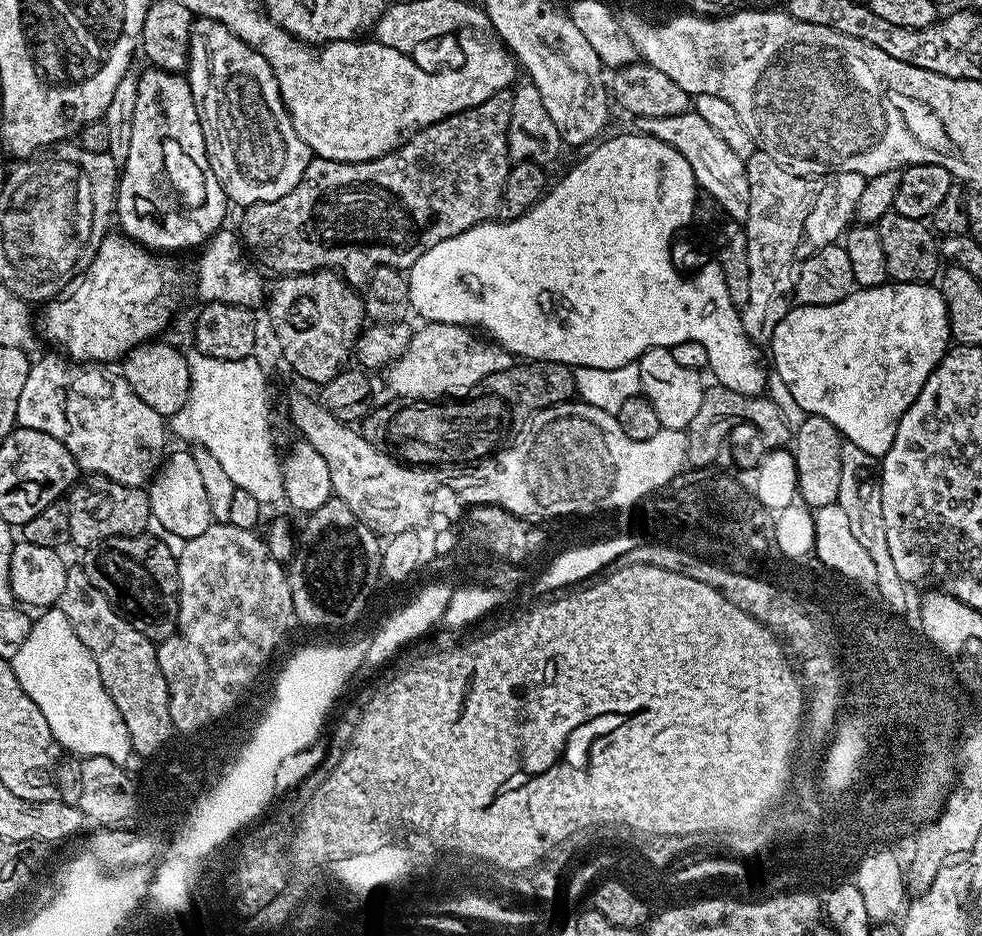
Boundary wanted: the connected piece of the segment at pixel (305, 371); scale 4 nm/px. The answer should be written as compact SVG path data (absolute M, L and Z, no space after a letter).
M331 269L283 275L276 280L269 287L266 305L272 332L285 362L306 380L317 384L332 380L343 371L346 360L351 359L363 331L366 320L363 297Z

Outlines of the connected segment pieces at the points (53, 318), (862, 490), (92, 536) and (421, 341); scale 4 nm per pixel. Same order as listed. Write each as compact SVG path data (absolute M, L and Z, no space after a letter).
M109 231L92 265L79 277L80 293L73 300L53 298L43 305L45 334L54 343L64 344L63 351L76 362L119 361L140 344L155 341L159 337L156 335L172 320L172 296L168 293L172 288L172 272L164 265L164 260L163 255L137 244L129 236Z
M844 443L842 446L842 483L838 486L836 503L842 506L842 511L845 512L846 519L850 522L850 530L854 533L854 538L858 538L858 543L866 549L866 554L870 554L870 558L874 562L874 574L877 575L878 589L881 591L883 603L893 613L899 614L898 612L902 611L908 604L909 589L906 587L904 580L898 578L898 570L894 567L894 562L890 558L890 550L886 543L886 522L882 522L880 465L873 453L862 450L854 444Z
M95 474L84 479L73 484L72 491L66 496L70 510L70 541L73 545L88 548L91 544L96 546L115 536L139 536L149 531L148 520L153 519L153 514L143 487L131 488Z
M434 324L417 327L408 349L401 352L386 368L388 388L393 397L401 401L431 400L439 402L445 398L460 398L473 391L482 378L509 368L514 357L506 348L483 335L471 336L467 327L458 324Z

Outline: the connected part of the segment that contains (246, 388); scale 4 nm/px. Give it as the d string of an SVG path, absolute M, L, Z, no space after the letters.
M193 355L188 361L188 369L192 375L192 389L188 401L171 417L170 428L184 440L193 440L193 445L205 448L218 463L230 482L236 488L246 490L254 498L258 498L261 506L281 503L284 500L284 470L281 457L276 457L272 446L272 424L268 421L268 380L264 377L264 368L256 358L246 360L219 360L209 356Z

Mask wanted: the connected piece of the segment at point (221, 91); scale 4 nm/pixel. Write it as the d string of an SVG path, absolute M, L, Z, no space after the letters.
M196 18L192 22L186 79L198 98L208 161L229 201L247 206L274 202L290 194L314 157L294 130L270 62L222 22Z

